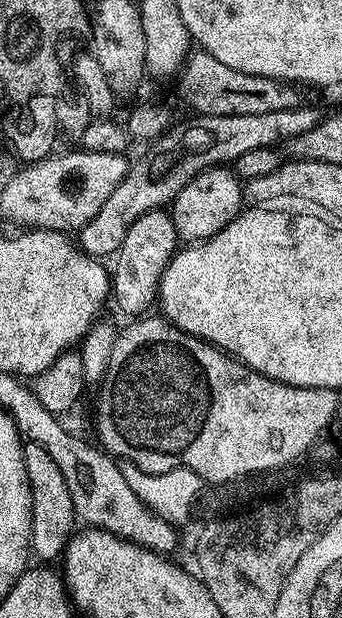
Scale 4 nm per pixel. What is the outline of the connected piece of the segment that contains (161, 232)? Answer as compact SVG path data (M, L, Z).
M152 209L147 211L147 215L139 215L139 219L135 219L135 223L131 223L131 227L127 227L127 235L115 254L117 266L112 266L111 269L112 304L117 304L125 313L133 313L129 315L148 314L152 310L149 308L152 305L154 308L155 302L158 300L163 271L168 267L169 261L174 253L178 252L178 249L179 238L175 231L175 223L172 216L165 209Z

